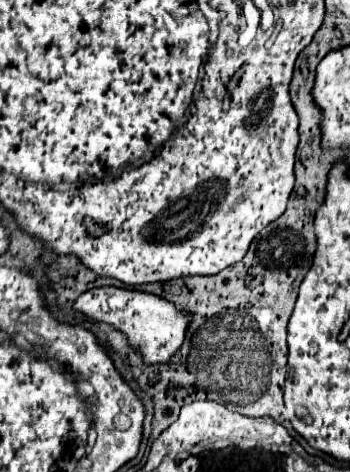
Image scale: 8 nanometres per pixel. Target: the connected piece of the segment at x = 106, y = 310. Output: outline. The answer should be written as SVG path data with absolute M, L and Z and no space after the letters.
M100 286L86 290L74 300L72 306L76 312L114 326L128 338L130 348L142 358L144 364L168 364L172 356L180 350L186 338L186 330L192 322L192 312L176 308L174 302L160 298L156 294L140 292L140 290L124 290L116 286Z

